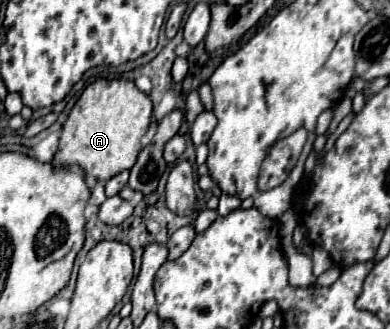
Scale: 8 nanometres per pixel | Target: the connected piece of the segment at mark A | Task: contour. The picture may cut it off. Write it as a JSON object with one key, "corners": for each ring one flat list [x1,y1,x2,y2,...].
{"corners":[[96,79,72,107,54,155,54,165,78,165,96,181,108,181,124,169,132,169,142,149,140,139,148,131,152,117,150,97,130,79]]}

